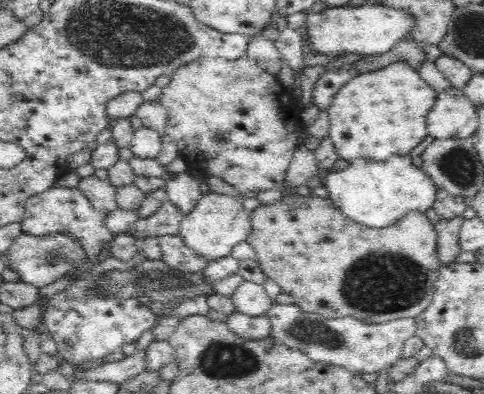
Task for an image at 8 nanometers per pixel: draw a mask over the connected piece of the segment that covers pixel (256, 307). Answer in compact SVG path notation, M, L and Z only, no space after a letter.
M244 280L231 295L235 309L249 317L266 315L268 309L274 304L265 292L263 285Z

